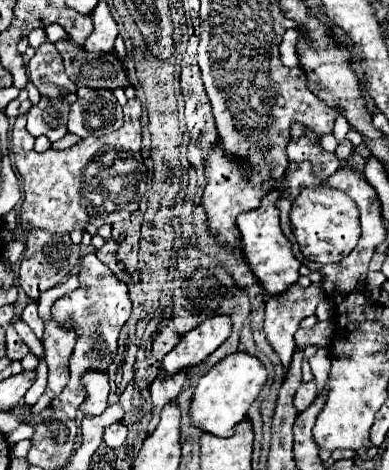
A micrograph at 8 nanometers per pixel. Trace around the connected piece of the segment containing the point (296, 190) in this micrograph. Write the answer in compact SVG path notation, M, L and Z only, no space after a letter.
M302 162L302 164L292 164L288 166L286 170L286 196L280 198L278 202L278 208L280 208L280 224L282 224L282 230L286 234L288 240L292 240L294 244L294 254L298 256L300 254L300 248L298 248L298 242L294 240L296 236L292 236L292 228L290 228L290 220L288 220L288 212L292 208L292 202L296 200L296 196L308 188L308 186L318 186L318 178L314 178L314 172L310 170L310 164L308 162Z

